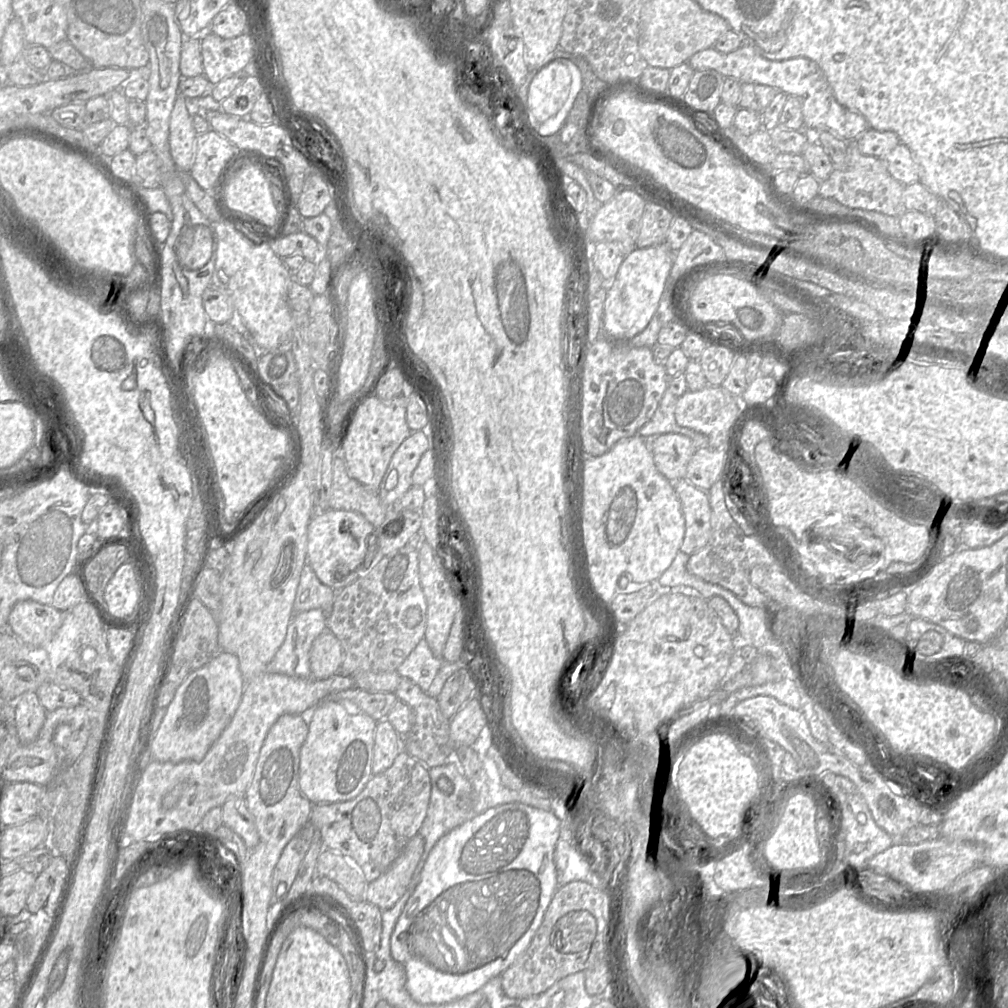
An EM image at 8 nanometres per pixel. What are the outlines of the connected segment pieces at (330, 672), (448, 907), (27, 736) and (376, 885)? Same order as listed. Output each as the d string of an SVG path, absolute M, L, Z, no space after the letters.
M326 630L313 641L309 662L313 679L324 680L339 673L343 648L332 632Z
M508 803L488 809L453 829L433 846L420 874L420 881L407 900L391 935L391 956L405 972L406 989L411 998L423 1005L440 1005L460 999L482 988L492 978L501 976L528 948L541 925L555 891L554 850L559 838L560 822L551 812L522 803Z
M25 692L13 700L19 742L29 745L38 737L46 719L46 710L35 692Z
M416 834L391 866L376 880L368 883L365 899L380 910L393 907L406 892L423 852L424 840Z

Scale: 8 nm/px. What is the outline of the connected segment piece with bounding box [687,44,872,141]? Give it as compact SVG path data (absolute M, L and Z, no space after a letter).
M743 44L730 53L722 53L708 48L694 54L687 63L697 70L715 70L724 78L731 77L742 83L767 85L778 91L797 97L802 103L804 129L809 132L828 131L836 137L854 141L864 132L872 129L867 120L858 113L840 105L819 66L804 57L794 57L782 61L764 58L752 45Z

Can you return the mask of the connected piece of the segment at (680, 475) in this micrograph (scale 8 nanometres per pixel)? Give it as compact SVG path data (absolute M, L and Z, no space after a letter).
M666 433L644 439L648 441L657 469L665 478L670 482L686 478L688 463L696 452L689 437Z

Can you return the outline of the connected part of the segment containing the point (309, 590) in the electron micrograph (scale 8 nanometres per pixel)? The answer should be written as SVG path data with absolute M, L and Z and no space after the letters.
M306 563L301 571L300 581L293 604L294 614L311 609L321 609L329 613L332 609L337 591L323 584Z

